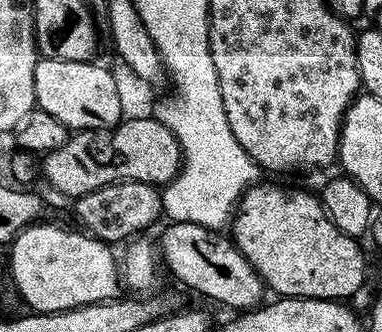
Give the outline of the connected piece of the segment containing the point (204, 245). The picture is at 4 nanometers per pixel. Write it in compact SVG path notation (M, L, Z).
M169 222L166 225L161 244L159 240L159 256L179 283L217 304L237 308L233 310L252 310L262 303L261 277L224 231L199 226L195 222Z

